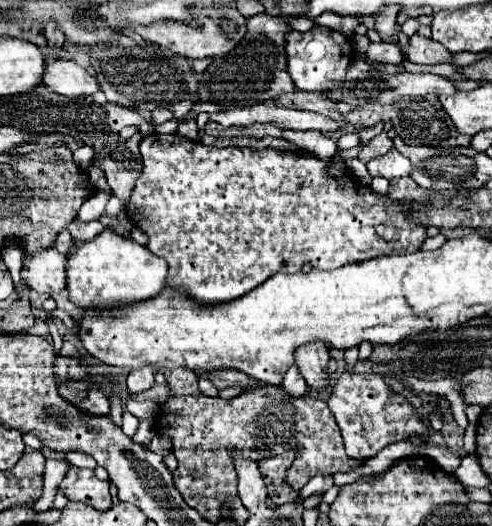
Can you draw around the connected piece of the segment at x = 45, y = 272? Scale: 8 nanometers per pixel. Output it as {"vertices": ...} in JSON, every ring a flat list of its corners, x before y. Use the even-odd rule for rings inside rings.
{"vertices":[[55,247,31,253,23,251,23,283,37,293,59,293,65,289,65,255]]}

